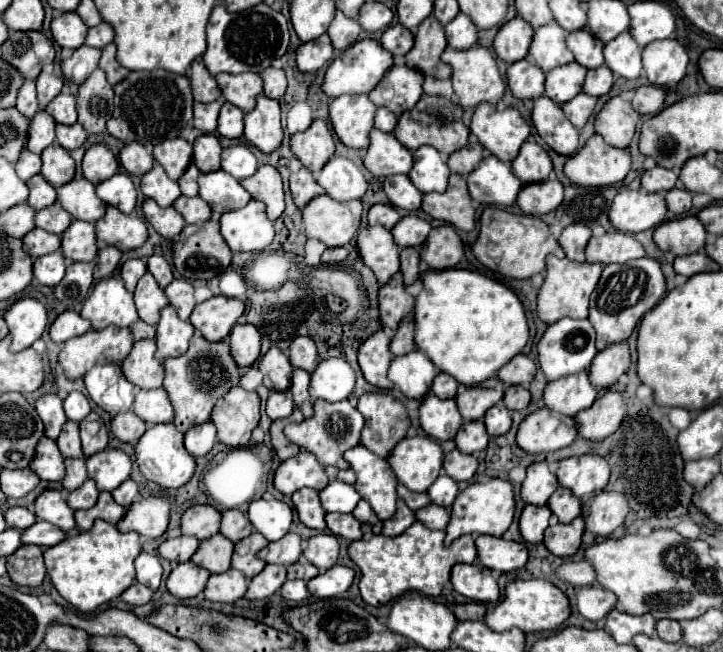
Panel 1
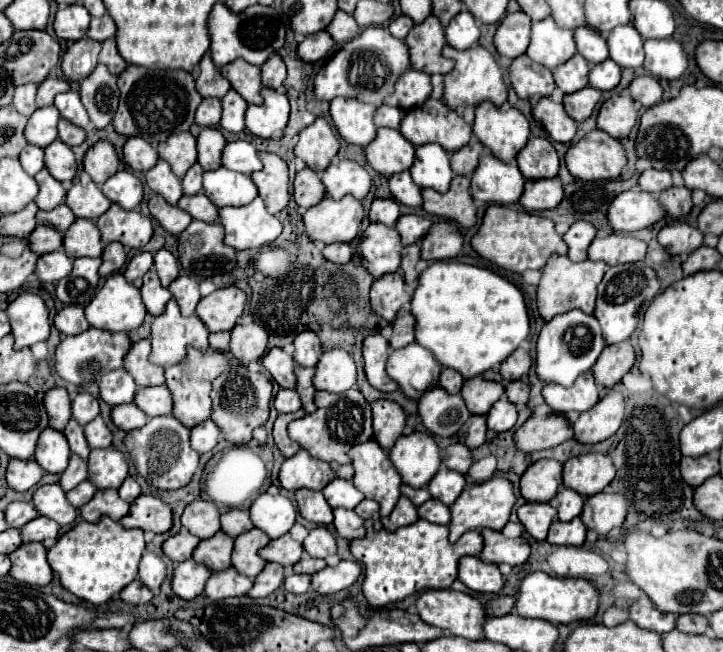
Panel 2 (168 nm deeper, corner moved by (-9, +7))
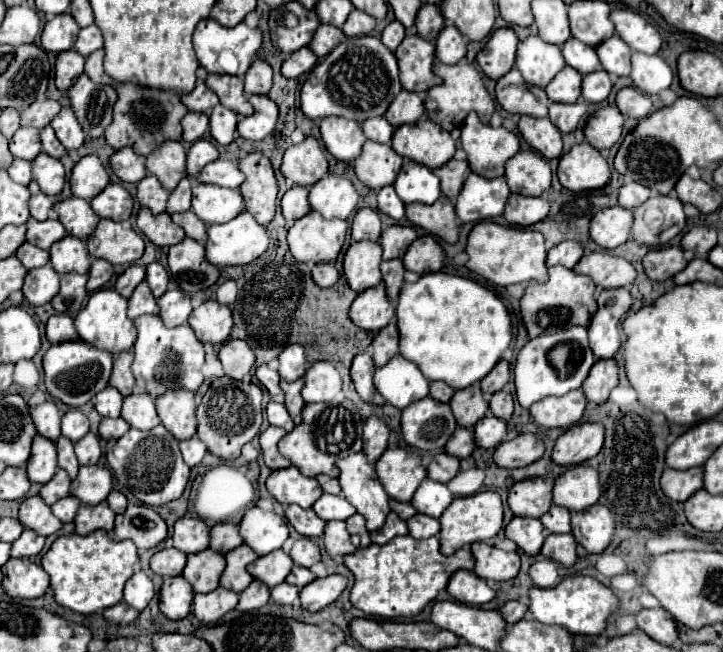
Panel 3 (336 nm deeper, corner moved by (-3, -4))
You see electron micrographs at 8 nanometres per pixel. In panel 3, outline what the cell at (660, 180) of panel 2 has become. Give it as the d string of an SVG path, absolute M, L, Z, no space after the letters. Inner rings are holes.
M626 183L620 187L618 193L618 205L624 209L634 209L642 205L650 197L650 189L640 183Z

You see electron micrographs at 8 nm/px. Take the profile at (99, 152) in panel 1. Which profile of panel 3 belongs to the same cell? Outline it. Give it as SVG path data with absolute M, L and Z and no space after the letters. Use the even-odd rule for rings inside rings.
M96 155L82 157L70 175L70 187L76 197L82 197L86 201L92 201L106 185L110 183L108 171L100 163Z

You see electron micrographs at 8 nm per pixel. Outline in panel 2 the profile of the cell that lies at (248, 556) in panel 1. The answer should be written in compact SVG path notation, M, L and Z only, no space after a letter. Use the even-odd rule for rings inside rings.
M252 528L244 534L240 534L236 538L234 552L232 552L232 566L238 572L246 574L248 578L256 578L266 566L266 560L260 558L258 550L264 548L268 542L270 542L270 538L258 528Z

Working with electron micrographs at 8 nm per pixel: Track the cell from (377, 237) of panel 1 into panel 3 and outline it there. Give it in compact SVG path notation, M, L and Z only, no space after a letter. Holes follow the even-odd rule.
M358 241L348 247L342 261L342 273L346 283L356 293L362 293L366 287L374 287L382 281L380 273L382 249L378 243Z

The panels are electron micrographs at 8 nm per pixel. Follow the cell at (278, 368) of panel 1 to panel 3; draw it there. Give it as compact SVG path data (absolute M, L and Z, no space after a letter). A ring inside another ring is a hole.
M262 365L262 367L256 369L256 377L258 377L258 381L268 389L272 401L276 401L276 403L284 403L284 393L282 393L282 389L280 389L280 385L278 385L278 383L280 383L280 375L278 375L278 371L270 369L268 365Z

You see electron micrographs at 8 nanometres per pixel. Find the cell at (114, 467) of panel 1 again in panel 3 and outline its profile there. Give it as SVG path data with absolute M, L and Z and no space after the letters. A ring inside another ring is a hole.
M96 465L80 467L78 477L70 485L70 491L70 495L74 495L84 505L98 505L112 491L112 473L106 467Z

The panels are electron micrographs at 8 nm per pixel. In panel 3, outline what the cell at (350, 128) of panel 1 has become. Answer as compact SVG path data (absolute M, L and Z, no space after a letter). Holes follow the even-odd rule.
M344 117L322 119L320 135L328 153L334 159L346 161L346 163L352 163L360 155L362 145L366 141L362 127L356 121L344 119Z

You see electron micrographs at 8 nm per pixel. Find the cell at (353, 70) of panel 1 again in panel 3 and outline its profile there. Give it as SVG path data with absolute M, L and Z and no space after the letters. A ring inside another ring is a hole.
M362 35L344 39L310 71L300 91L300 107L310 119L338 115L362 123L370 117L384 115L398 91L402 91L402 85L394 53L378 37Z

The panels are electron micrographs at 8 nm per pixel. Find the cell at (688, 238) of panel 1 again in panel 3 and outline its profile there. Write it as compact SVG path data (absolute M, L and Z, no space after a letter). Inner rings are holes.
M662 247L656 251L648 251L642 265L648 279L666 281L686 267L686 259L680 247Z

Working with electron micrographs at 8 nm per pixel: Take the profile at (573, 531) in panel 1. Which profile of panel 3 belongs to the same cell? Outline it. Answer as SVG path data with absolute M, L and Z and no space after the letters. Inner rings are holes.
M572 533L548 535L540 553L544 553L548 559L554 559L562 567L572 567L576 563L576 541Z

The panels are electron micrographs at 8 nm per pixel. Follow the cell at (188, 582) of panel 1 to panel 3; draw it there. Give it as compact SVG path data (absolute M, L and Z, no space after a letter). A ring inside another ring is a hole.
M182 575L178 577L166 577L160 589L160 611L172 619L184 619L190 609L192 609L192 599L194 599L194 591L190 587L190 583L186 579L182 579Z

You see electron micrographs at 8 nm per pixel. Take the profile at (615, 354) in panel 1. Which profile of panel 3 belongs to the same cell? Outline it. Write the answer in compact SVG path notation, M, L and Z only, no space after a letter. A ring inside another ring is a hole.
M598 359L598 363L594 363L594 367L590 369L586 383L582 383L582 391L584 391L588 403L602 405L608 401L610 391L616 385L618 385L616 361L614 359Z

